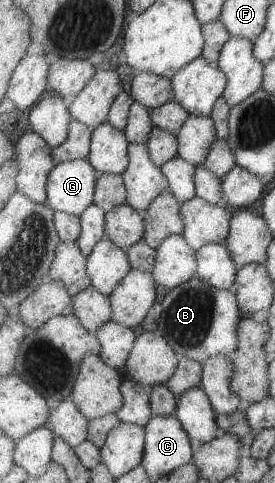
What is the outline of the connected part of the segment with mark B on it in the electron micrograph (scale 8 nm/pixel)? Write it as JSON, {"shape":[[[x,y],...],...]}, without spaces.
{"shape":[[[198,277],[180,287],[175,287],[166,295],[164,311],[157,322],[156,331],[169,340],[179,357],[186,356],[205,364],[214,355],[232,357],[240,345],[240,327],[243,316],[234,290],[220,290]]]}

